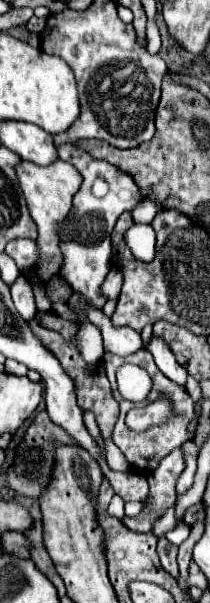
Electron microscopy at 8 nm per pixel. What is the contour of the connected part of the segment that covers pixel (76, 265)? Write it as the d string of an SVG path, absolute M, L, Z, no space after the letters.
M72 143L60 145L58 153L60 153L62 161L72 163L84 177L80 191L74 195L74 207L72 207L68 219L64 221L64 225L60 227L60 239L62 239L60 245L62 245L62 253L64 253L64 263L60 267L60 275L68 281L72 291L84 295L96 307L104 307L106 299L100 293L100 285L106 279L108 269L110 269L112 227L116 225L116 219L124 211L132 211L138 203L142 203L144 195L140 193L140 189L136 187L136 181L128 173L120 171L118 167L110 165L108 161L98 161L98 159L90 157L90 153L86 153L84 149L78 149Z

